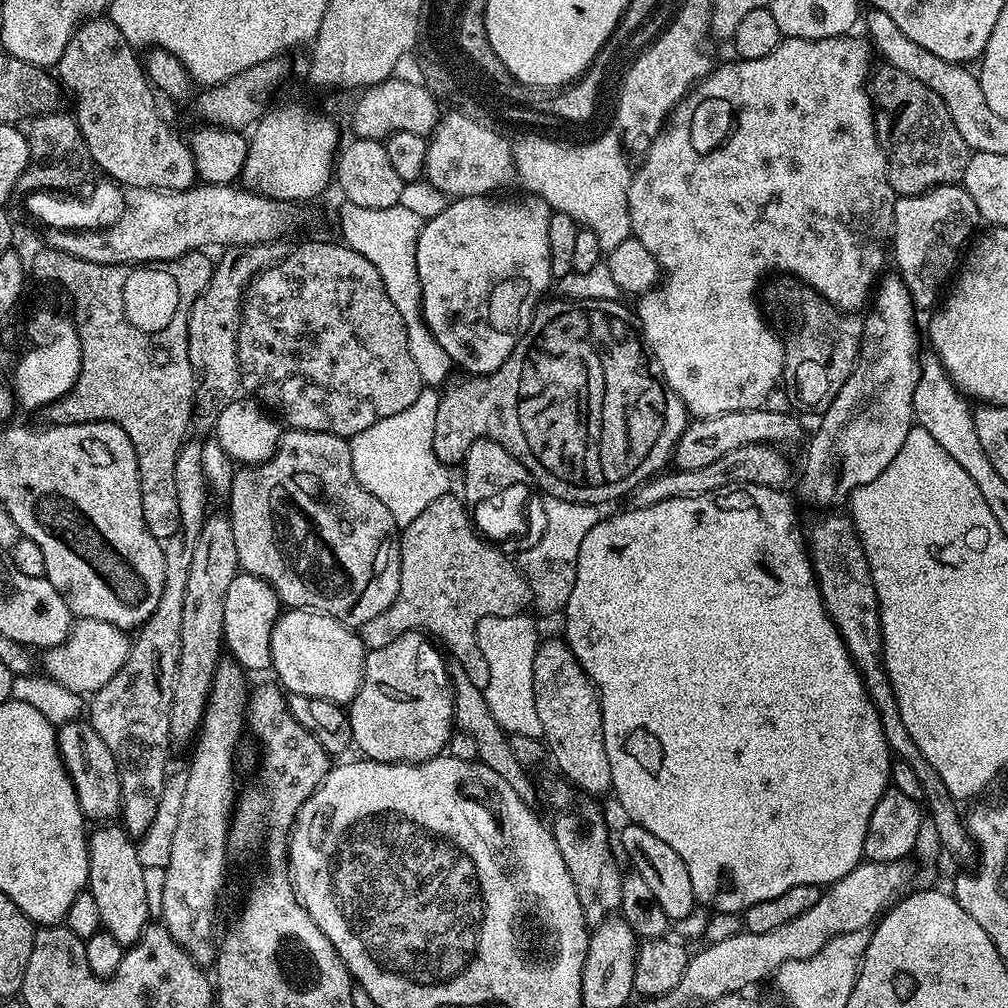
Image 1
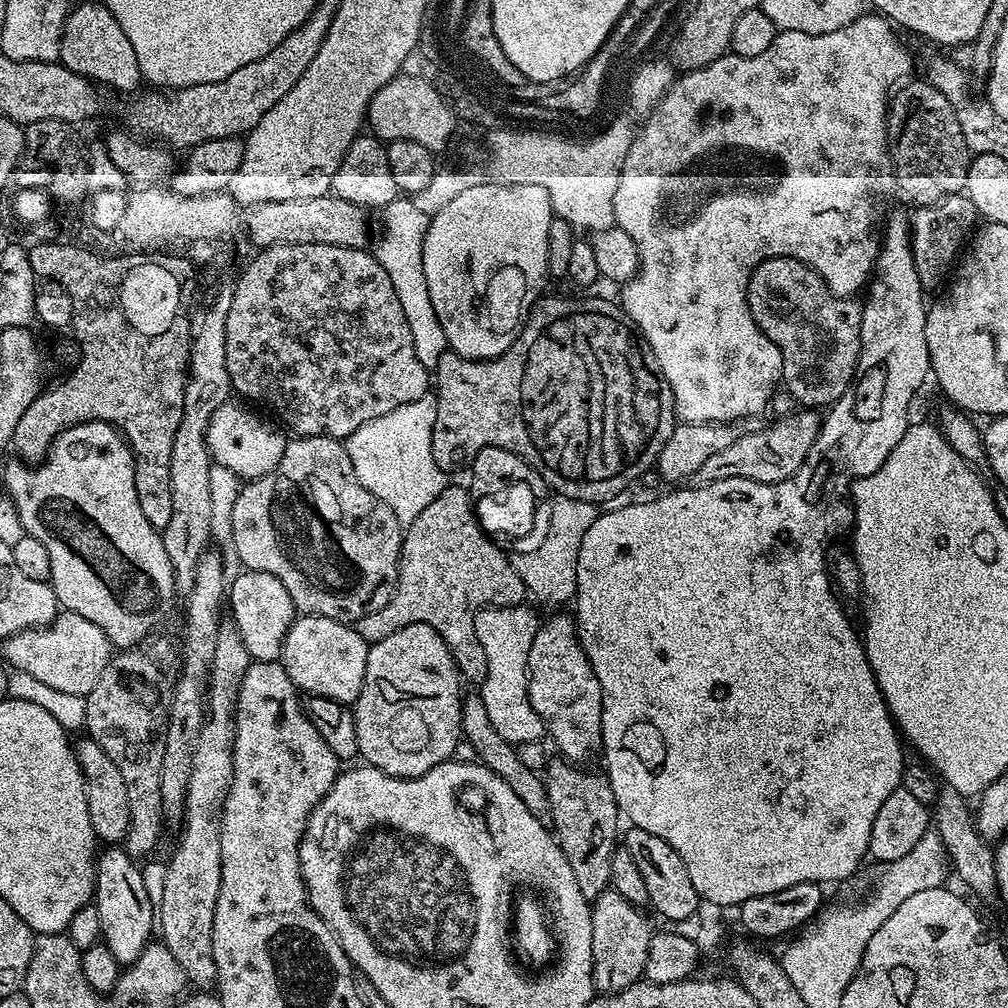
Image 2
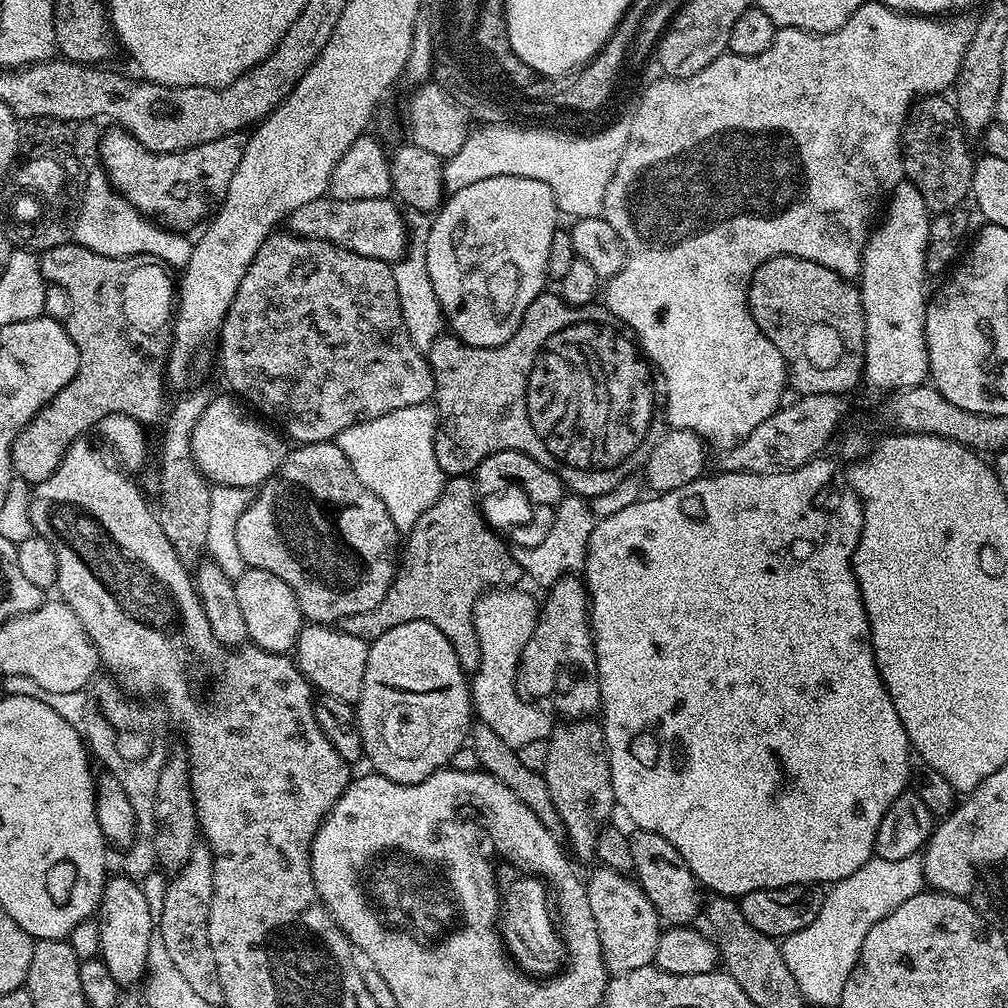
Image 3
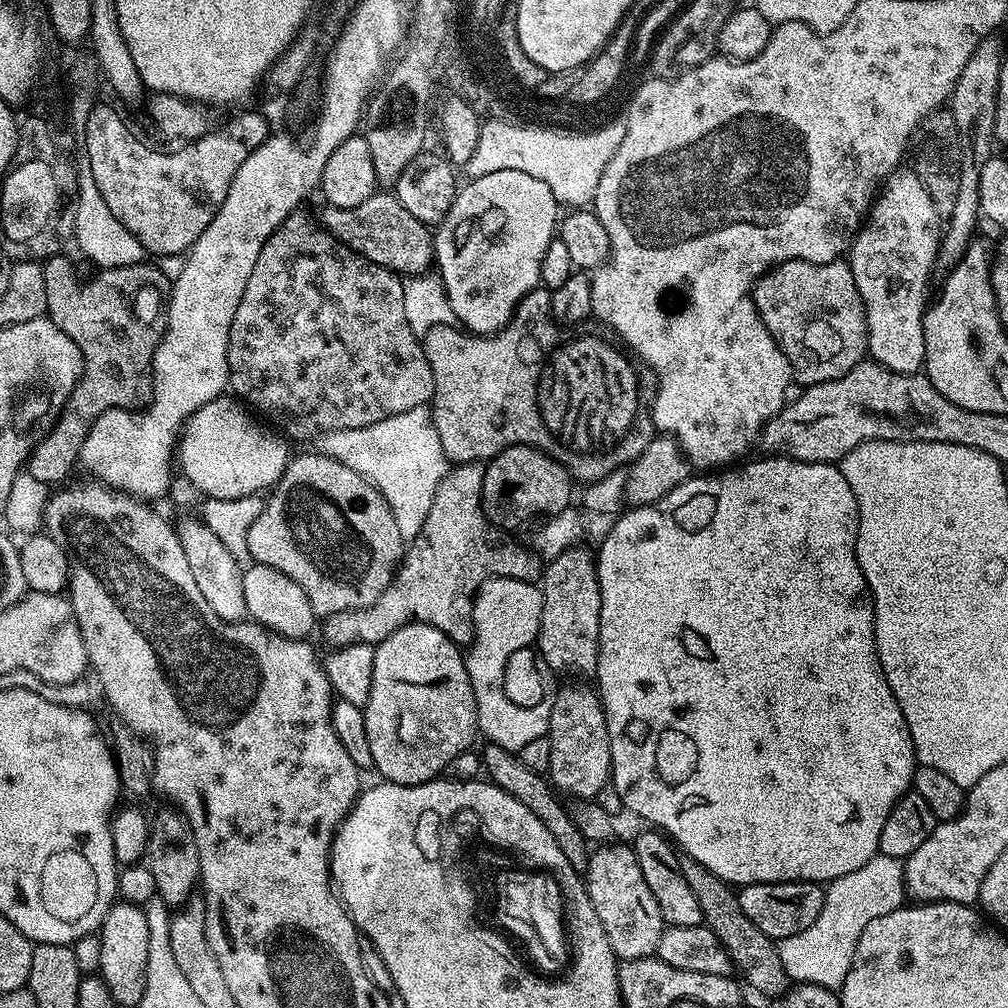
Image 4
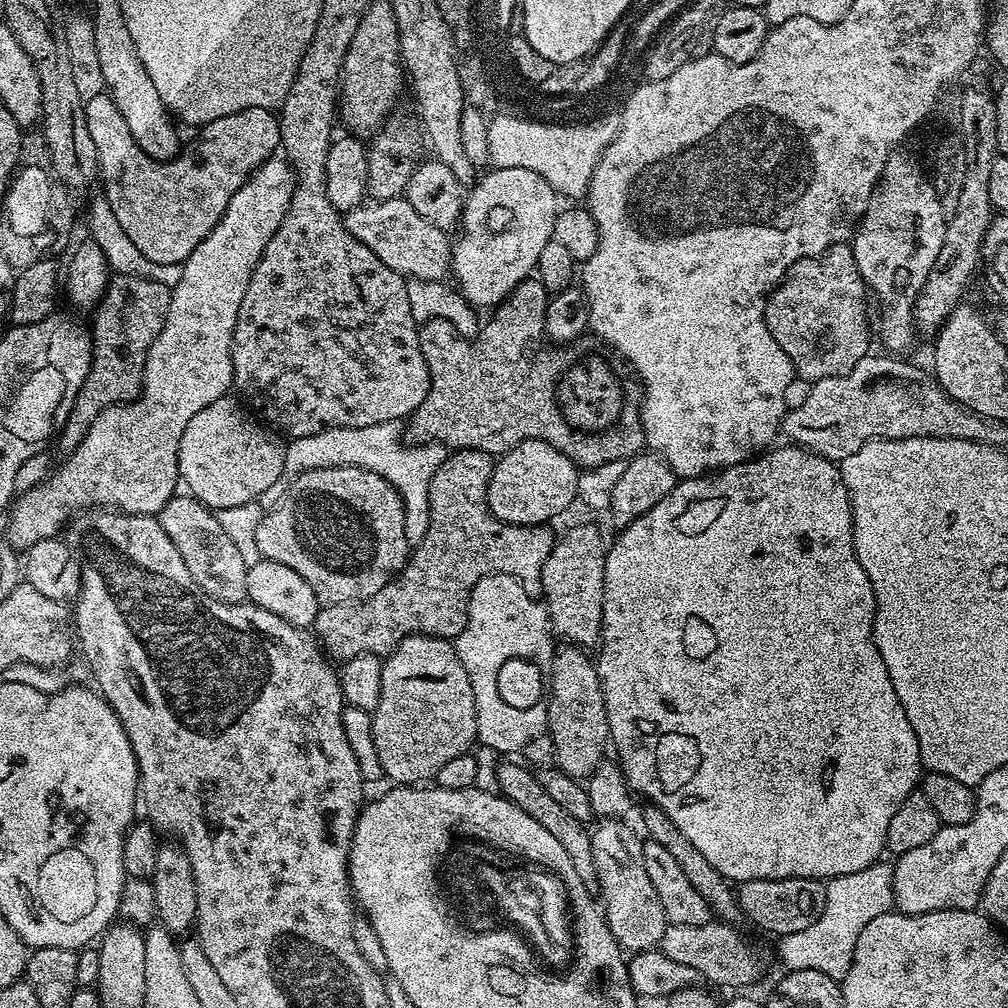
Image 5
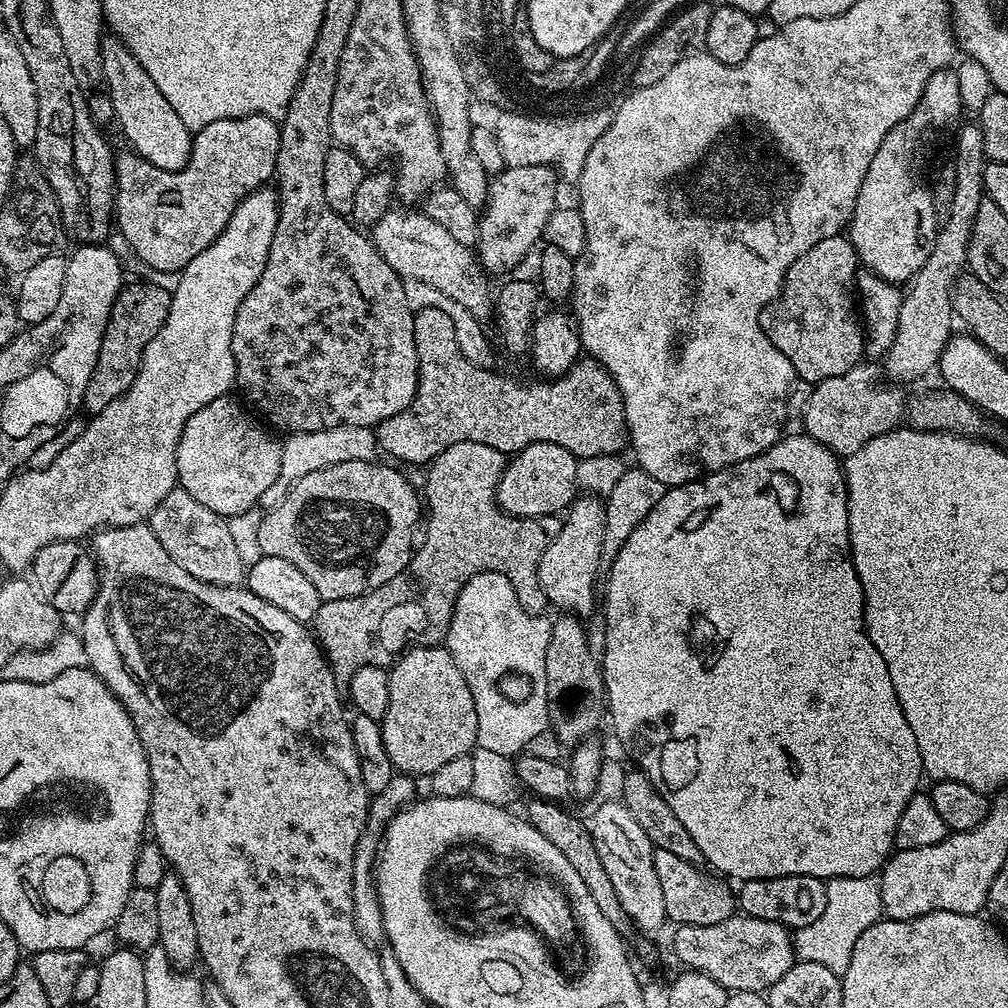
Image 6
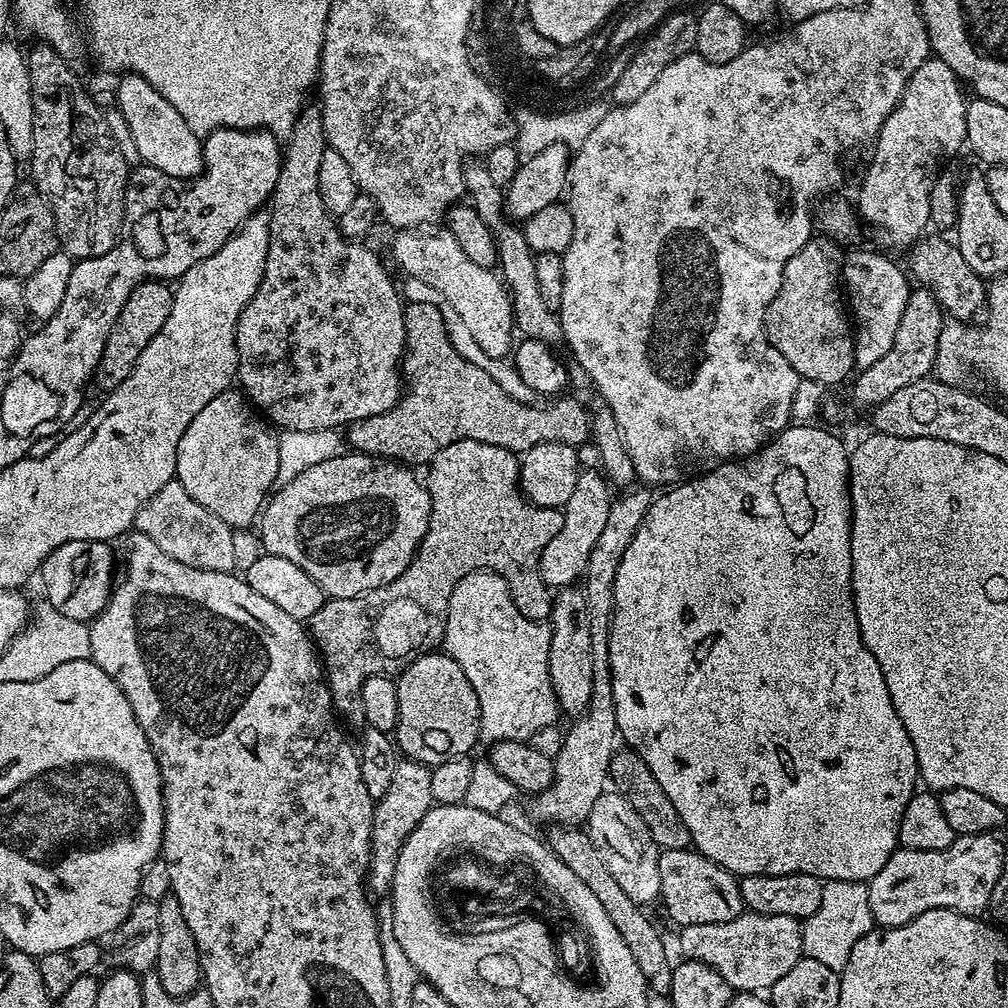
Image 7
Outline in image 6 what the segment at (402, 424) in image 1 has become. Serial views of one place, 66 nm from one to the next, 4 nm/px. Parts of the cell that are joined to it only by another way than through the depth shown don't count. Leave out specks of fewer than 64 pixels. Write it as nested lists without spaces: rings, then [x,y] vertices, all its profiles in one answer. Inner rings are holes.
[[[334,426],[330,430],[314,430],[313,432],[294,432],[283,437],[280,446],[282,466],[278,466],[278,478],[262,493],[259,507],[267,510],[278,506],[282,498],[298,482],[298,478],[306,478],[306,474],[314,474],[314,470],[326,470],[326,466],[338,466],[338,462],[354,462],[355,460],[376,460],[378,445],[375,431],[362,426]]]

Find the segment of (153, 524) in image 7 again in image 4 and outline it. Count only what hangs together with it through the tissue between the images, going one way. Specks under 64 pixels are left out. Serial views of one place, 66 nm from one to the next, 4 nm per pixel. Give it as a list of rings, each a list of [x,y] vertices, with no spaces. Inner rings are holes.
[[[200,518],[184,520],[175,525],[176,536],[182,542],[182,550],[186,554],[186,562],[190,562],[190,574],[194,574],[194,582],[198,582],[198,590],[202,590],[202,598],[206,598],[206,606],[218,614],[225,622],[240,622],[248,616],[246,598],[242,595],[241,561],[223,544],[221,538],[210,530]]]

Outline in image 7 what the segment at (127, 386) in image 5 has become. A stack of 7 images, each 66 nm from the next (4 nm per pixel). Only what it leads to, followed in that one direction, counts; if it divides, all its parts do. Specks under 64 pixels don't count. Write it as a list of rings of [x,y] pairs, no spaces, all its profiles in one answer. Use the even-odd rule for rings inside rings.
[[[145,280],[126,298],[126,306],[118,314],[110,334],[106,338],[106,346],[102,350],[102,358],[98,362],[94,373],[94,384],[103,390],[111,390],[126,382],[126,378],[140,361],[142,350],[150,346],[150,338],[166,326],[166,318],[170,318],[173,289],[167,283],[158,280]]]

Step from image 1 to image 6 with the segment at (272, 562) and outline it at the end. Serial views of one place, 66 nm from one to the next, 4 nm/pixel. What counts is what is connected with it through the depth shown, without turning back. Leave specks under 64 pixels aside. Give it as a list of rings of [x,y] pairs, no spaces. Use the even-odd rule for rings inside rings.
[[[376,460],[338,462],[338,466],[326,466],[326,470],[314,470],[314,474],[306,474],[306,478],[298,478],[298,482],[286,494],[286,498],[282,498],[282,502],[278,502],[278,506],[269,508],[263,513],[263,520],[258,533],[262,556],[286,558],[286,562],[298,566],[298,570],[302,570],[302,574],[306,574],[306,578],[310,578],[310,582],[314,582],[314,590],[318,590],[321,601],[364,596],[378,586],[391,584],[397,578],[403,577],[408,565],[412,563],[414,551],[412,536],[418,531],[419,524],[416,523],[419,520],[421,523],[422,520],[422,496],[417,489],[416,492],[412,489],[411,482],[398,469],[391,468],[391,466],[396,466],[391,463],[388,463],[389,465],[380,463]]]

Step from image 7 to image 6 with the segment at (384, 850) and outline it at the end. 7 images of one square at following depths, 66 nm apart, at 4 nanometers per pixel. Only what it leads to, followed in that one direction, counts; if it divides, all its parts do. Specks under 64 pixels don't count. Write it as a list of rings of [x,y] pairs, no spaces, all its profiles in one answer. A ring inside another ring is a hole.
[[[407,774],[393,775],[390,786],[386,786],[386,790],[375,793],[371,797],[364,833],[360,835],[356,843],[356,857],[352,863],[352,897],[354,898],[356,929],[360,937],[366,942],[366,946],[370,946],[375,950],[379,960],[382,959],[383,951],[387,947],[387,936],[385,934],[385,922],[382,918],[382,906],[376,889],[374,869],[378,863],[378,857],[384,842],[384,831],[387,830],[388,824],[401,808],[407,808],[409,804],[417,799],[416,784],[417,781]]]

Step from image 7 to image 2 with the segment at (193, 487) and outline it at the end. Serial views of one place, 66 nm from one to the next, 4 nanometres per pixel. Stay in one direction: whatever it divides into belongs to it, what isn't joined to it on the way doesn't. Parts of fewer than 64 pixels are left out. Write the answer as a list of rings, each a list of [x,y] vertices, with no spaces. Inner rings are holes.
[[[229,402],[214,410],[208,427],[208,452],[215,463],[232,470],[241,481],[247,482],[270,474],[274,466],[282,462],[286,436],[279,427],[271,428],[258,413],[251,412],[256,410],[240,404]]]

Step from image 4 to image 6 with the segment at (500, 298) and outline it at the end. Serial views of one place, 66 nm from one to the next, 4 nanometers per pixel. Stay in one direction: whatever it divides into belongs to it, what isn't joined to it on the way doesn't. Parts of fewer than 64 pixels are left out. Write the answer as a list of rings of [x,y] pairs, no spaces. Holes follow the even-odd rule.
[[[539,164],[505,168],[491,181],[488,203],[479,213],[478,263],[485,273],[519,269],[525,256],[541,243],[550,214],[558,207],[556,180],[558,172],[552,164]]]

